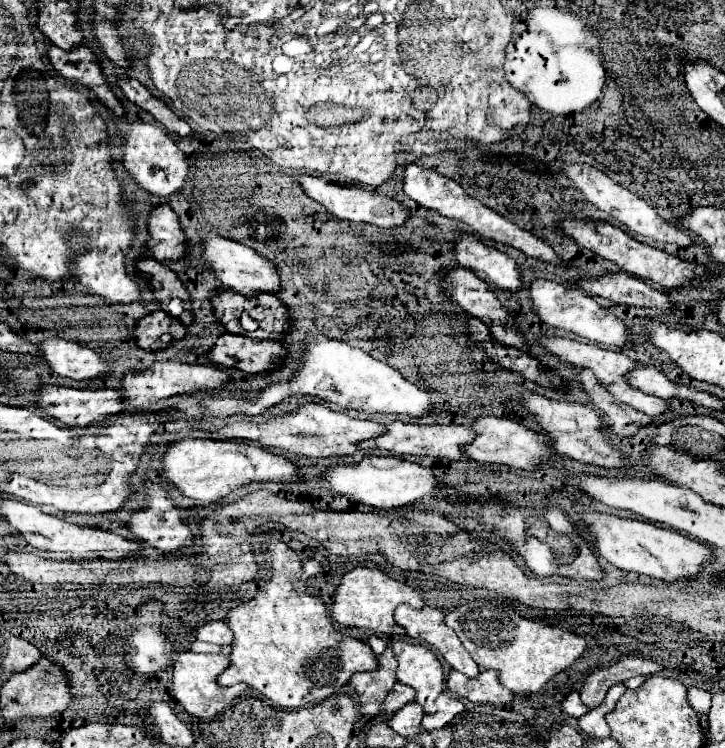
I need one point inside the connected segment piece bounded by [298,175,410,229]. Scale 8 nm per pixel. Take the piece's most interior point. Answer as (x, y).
(349, 202)

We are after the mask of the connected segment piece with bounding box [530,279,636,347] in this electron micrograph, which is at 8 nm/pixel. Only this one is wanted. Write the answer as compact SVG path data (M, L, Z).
M538 279L532 283L530 287L530 295L532 295L532 303L536 307L538 317L552 325L552 327L560 327L566 331L572 331L580 337L586 337L592 343L602 343L602 345L616 345L616 347L624 347L624 345L636 345L632 339L632 331L612 313L608 313L606 309L602 309L590 295L586 295L582 289L572 289L572 287L564 287L556 281L544 281Z

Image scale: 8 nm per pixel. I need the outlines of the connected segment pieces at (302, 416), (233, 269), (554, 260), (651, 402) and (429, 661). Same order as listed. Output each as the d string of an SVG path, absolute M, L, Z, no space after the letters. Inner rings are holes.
M306 403L296 413L272 417L266 423L254 423L254 421L248 421L248 425L230 423L228 427L222 427L222 437L240 437L240 439L252 441L260 447L284 449L288 453L304 455L304 457L344 457L344 455L354 455L362 441L384 435L384 431L386 431L386 427L380 423L358 421L344 413L330 411L324 405Z
M206 235L204 237L204 261L208 265L212 265L214 275L228 285L230 289L242 293L242 295L260 295L260 293L278 293L282 291L282 283L280 283L280 273L274 267L272 261L268 261L266 257L258 255L254 249L224 239L224 237L212 237Z
M410 163L410 165L406 167L404 193L406 193L408 197L412 197L414 201L418 201L422 207L432 209L432 211L438 211L438 213L444 215L444 217L462 221L462 223L470 225L474 231L478 231L480 235L484 235L484 237L488 237L488 239L494 239L494 241L500 241L500 243L506 243L506 245L512 245L512 247L520 249L524 255L528 255L528 257L534 257L534 259L540 259L540 261L552 263L552 265L564 265L564 261L554 253L554 249L552 249L548 243L544 243L542 239L538 239L538 237L532 235L530 231L524 231L524 229L520 229L518 225L510 223L506 217L494 213L492 209L484 207L480 201L468 197L468 195L464 193L464 189L462 189L456 181L452 181L452 179L448 179L448 177L442 177L442 175L438 175L438 173L432 171L432 169L424 169L424 167L416 165L416 163Z
M542 337L540 343L546 349L550 349L550 353L554 353L556 357L560 357L562 361L568 361L568 363L572 363L576 367L588 367L588 369L592 369L604 381L604 385L614 393L614 397L620 399L622 403L626 403L626 405L630 405L630 407L634 407L638 411L644 411L644 413L648 413L652 417L658 417L658 415L666 413L670 409L670 401L672 399L654 397L654 395L644 393L644 391L640 391L640 389L636 389L636 387L632 387L628 383L628 379L626 379L628 373L638 367L638 363L632 361L628 355L616 353L616 351L606 351L606 349L596 347L592 343L580 343L580 341L572 341L572 339L560 339L560 337Z
M398 639L390 645L398 661L398 683L404 683L416 691L416 703L424 707L426 714L435 713L436 697L446 689L440 661L426 645L414 645Z

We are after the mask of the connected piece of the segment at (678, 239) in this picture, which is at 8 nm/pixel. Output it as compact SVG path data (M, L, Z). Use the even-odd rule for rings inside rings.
M564 163L564 173L568 179L572 179L572 183L586 195L586 199L596 205L598 209L606 211L608 215L612 215L614 219L618 219L620 223L624 223L630 231L636 231L638 235L642 237L648 237L648 239L654 239L658 243L672 243L672 245L678 245L682 249L694 245L694 239L684 233L682 229L670 225L668 221L664 221L642 197L638 197L636 193L624 189L622 185L614 183L608 175L604 175L602 171L596 171L592 169L590 165L572 165L572 163Z

